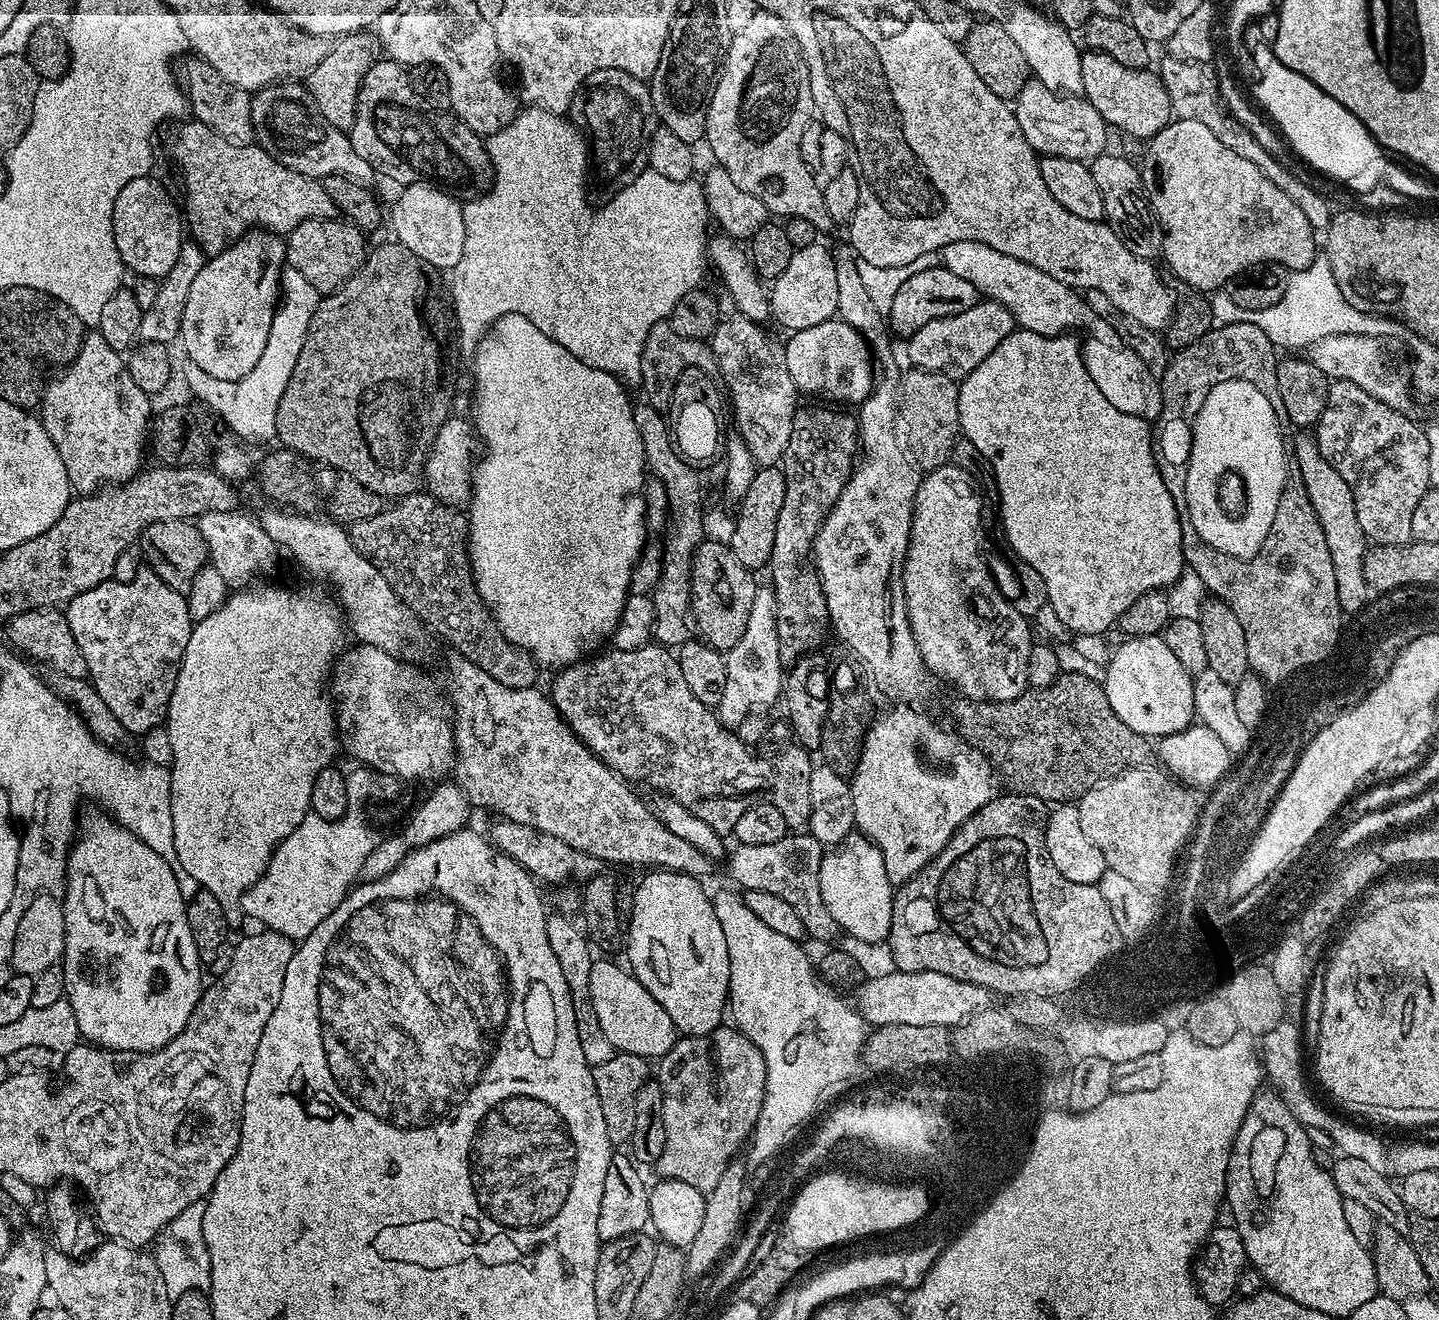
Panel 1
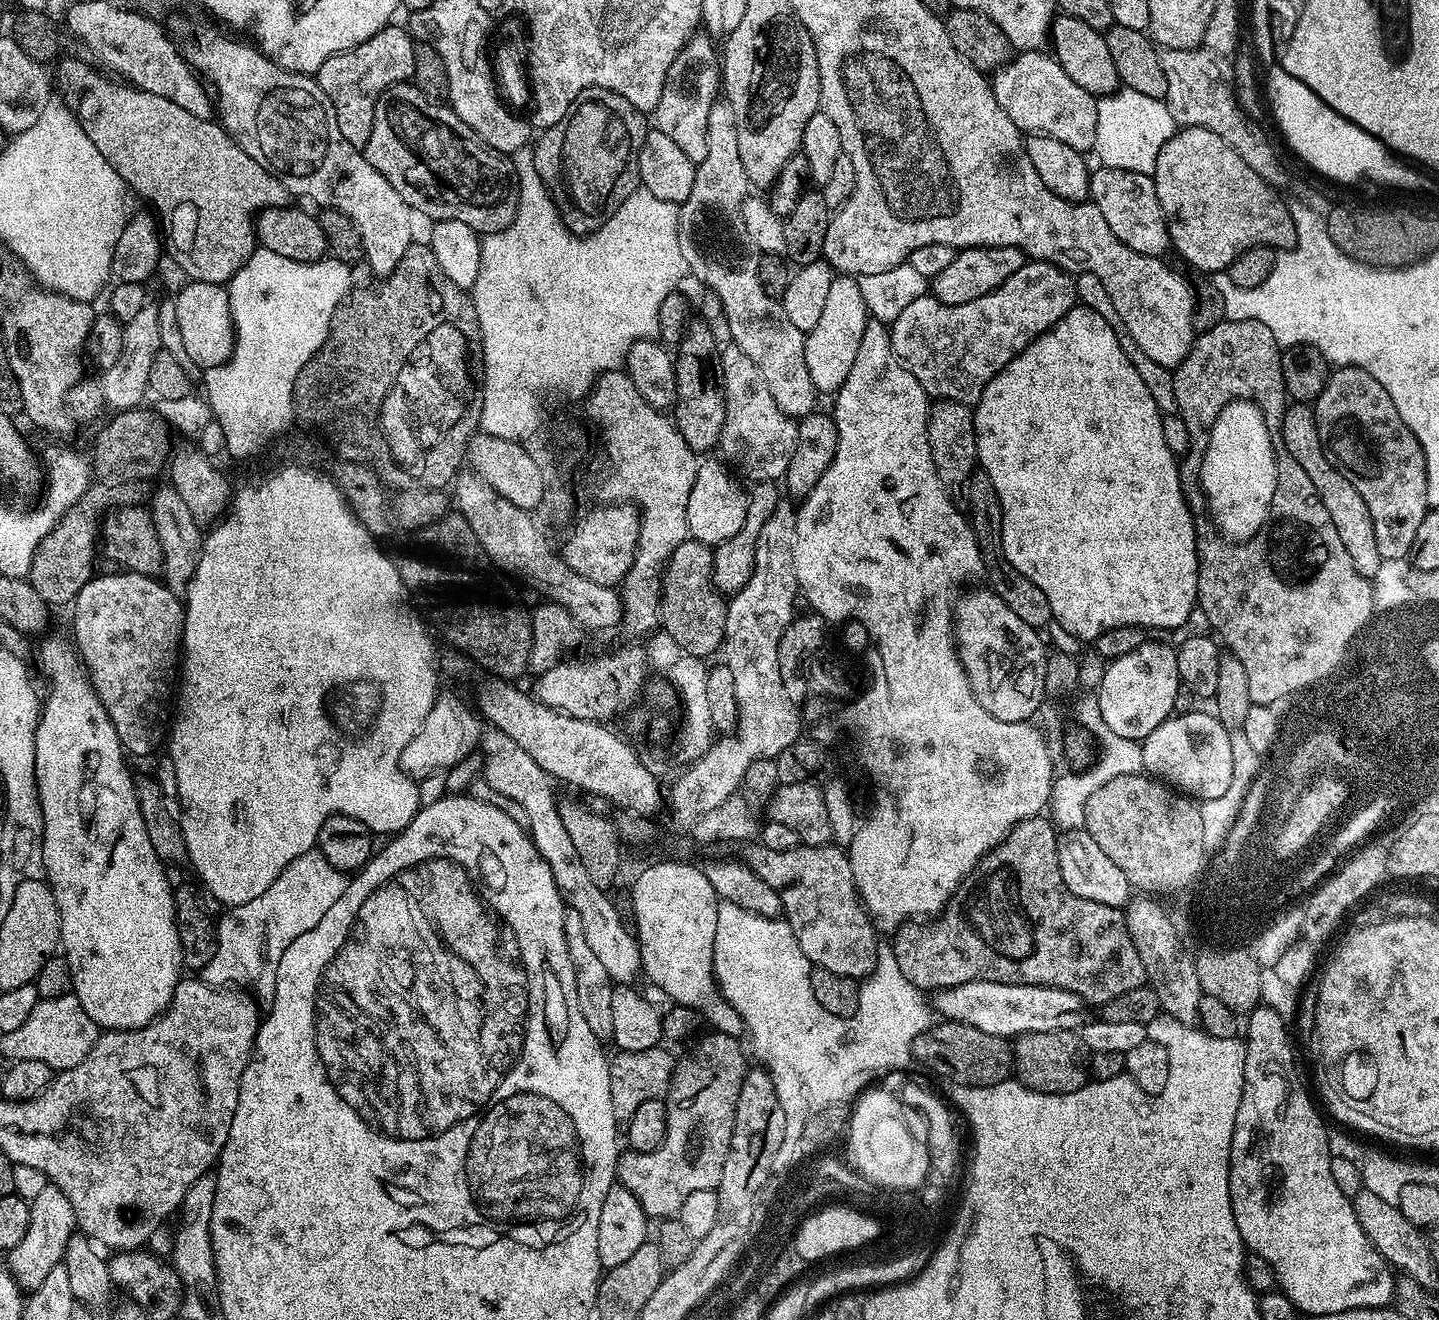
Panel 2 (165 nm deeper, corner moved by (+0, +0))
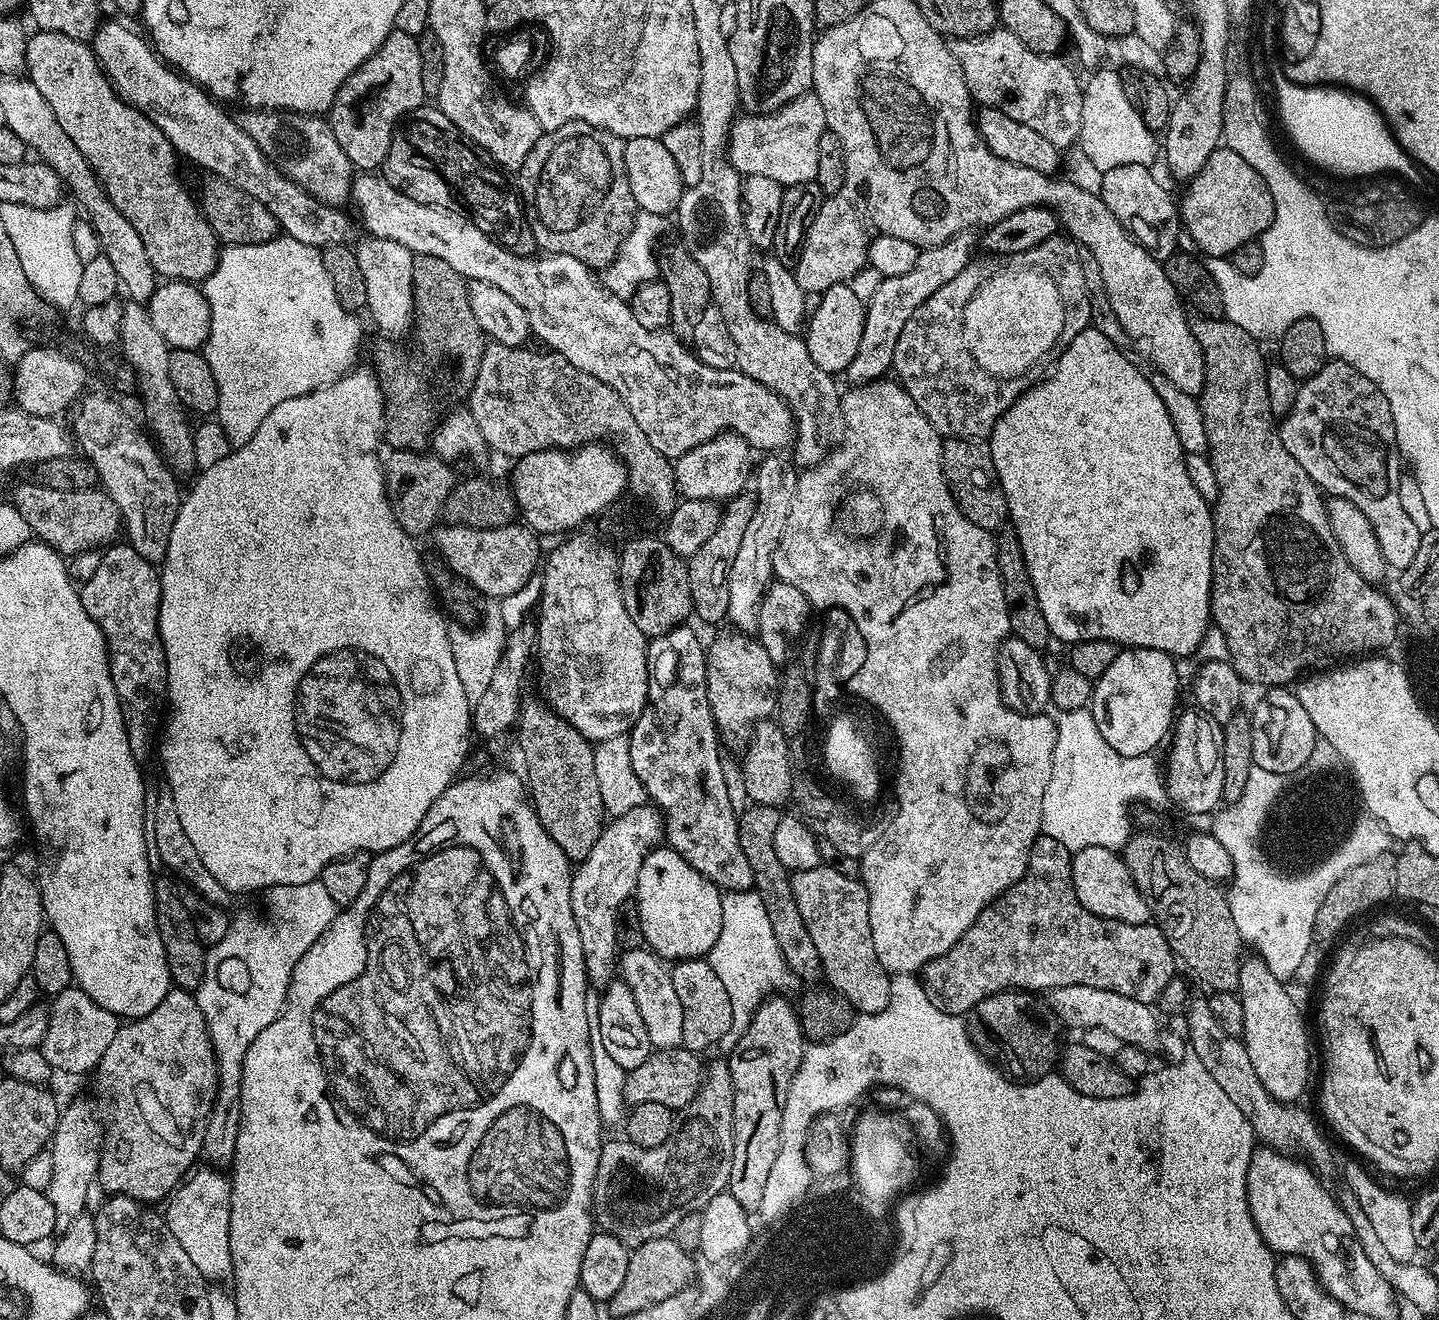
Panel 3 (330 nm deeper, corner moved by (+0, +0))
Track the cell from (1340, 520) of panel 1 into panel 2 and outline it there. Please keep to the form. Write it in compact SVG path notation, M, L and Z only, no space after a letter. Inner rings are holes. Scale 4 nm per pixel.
M1308 402L1289 403L1282 417L1278 440L1284 443L1283 451L1292 455L1309 474L1310 482L1315 486L1337 527L1342 546L1346 546L1346 554L1350 554L1350 562L1354 562L1354 570L1363 576L1381 575L1382 561L1378 554L1378 541L1374 538L1374 526L1370 522L1370 510L1366 510L1362 494L1358 494L1358 490L1354 490L1354 486L1350 486L1350 482L1346 482L1343 474L1328 460L1318 434L1315 407Z

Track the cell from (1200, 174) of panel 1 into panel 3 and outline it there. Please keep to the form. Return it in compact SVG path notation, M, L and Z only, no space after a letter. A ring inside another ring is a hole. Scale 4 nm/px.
M1220 146L1206 159L1206 164L1198 170L1195 177L1187 181L1184 197L1179 197L1178 207L1183 231L1201 248L1204 256L1231 257L1233 250L1246 242L1263 236L1274 218L1274 198L1270 198L1270 190L1266 190L1266 182L1262 182L1262 174L1246 162L1246 158L1234 154L1226 146Z

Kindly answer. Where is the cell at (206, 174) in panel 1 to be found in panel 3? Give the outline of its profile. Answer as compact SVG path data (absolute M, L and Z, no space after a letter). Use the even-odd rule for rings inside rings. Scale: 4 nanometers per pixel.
M36 30L33 33L28 36L24 55L27 79L32 80L34 86L38 86L42 98L50 102L50 110L54 110L54 118L58 118L58 126L62 126L62 130L70 134L74 146L82 150L86 162L90 162L110 202L118 206L118 214L122 214L122 218L126 218L126 222L130 222L130 226L138 230L142 246L146 246L146 258L150 258L150 266L154 266L157 277L165 281L204 281L216 269L222 248L206 218L200 213L197 197L188 193L187 186L176 173L178 153L166 134L162 134L162 130L158 130L158 126L154 126L154 122L146 118L146 114L130 106L112 89L112 83L96 63L96 55L85 41L57 32Z

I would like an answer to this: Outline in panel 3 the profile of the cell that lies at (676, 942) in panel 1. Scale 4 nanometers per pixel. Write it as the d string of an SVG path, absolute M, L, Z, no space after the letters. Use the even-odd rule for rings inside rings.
M653 847L638 870L634 893L645 945L665 962L707 957L722 930L721 895L721 889L698 874L673 848Z

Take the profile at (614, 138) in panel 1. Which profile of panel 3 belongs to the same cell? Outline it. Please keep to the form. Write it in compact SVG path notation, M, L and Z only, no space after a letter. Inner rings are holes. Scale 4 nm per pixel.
M572 120L558 126L553 132L544 132L534 150L526 154L525 160L528 168L536 168L536 172L520 173L524 176L524 188L528 188L528 200L532 200L532 204L528 204L532 221L527 227L536 224L536 232L531 239L535 240L537 249L548 254L570 254L570 258L578 258L578 262L593 270L607 268L614 262L638 215L626 174L624 141L613 132L595 128L581 120Z

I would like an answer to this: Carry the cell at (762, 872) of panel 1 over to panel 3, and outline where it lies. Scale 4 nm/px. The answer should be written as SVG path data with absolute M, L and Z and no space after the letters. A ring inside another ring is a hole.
M820 863L814 870L802 870L791 873L794 900L798 902L798 910L802 913L802 922L806 922L806 930L818 949L820 971L823 979L830 988L842 995L852 1003L857 1013L873 1016L890 1002L890 974L878 962L878 954L874 954L874 938L870 934L870 906L868 905L868 891L857 877L846 877L837 870L830 869Z

